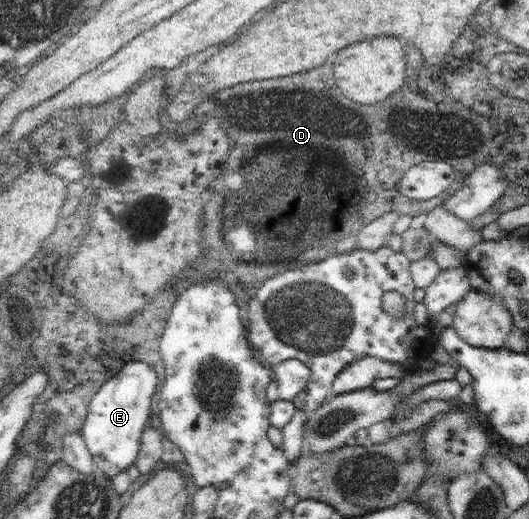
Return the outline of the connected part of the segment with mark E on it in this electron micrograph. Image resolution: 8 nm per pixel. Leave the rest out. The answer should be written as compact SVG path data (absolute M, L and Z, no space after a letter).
M145 362L127 364L117 376L103 384L89 404L81 436L87 444L96 471L107 478L126 472L136 463L141 444L141 435L149 425L151 398L157 388L157 371Z

